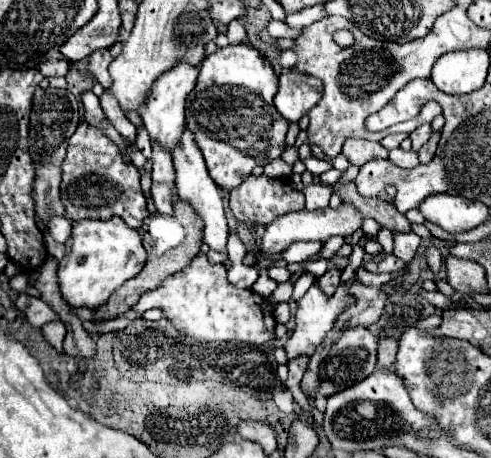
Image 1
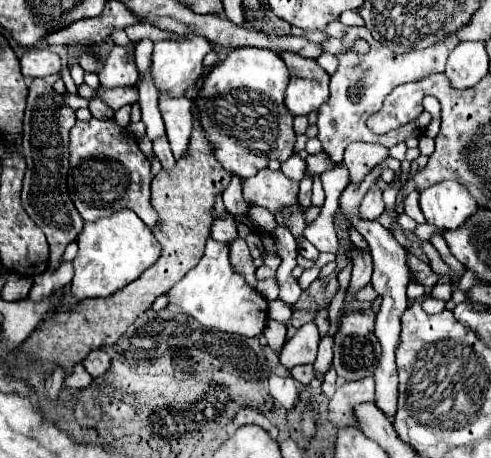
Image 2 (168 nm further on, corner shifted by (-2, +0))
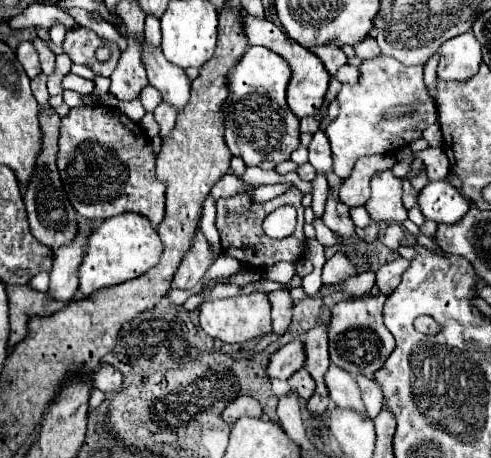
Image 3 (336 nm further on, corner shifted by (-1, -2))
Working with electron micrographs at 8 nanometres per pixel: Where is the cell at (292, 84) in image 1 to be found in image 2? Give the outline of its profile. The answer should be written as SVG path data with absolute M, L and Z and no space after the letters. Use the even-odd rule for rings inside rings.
M282 54L282 60L290 72L290 84L284 104L292 116L302 116L318 110L328 100L328 72L324 72L314 60L298 54Z

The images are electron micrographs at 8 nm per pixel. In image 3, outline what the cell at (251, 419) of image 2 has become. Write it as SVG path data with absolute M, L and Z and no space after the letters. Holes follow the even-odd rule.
M239 396L235 398L233 402L227 404L225 412L221 414L221 418L227 422L227 424L233 424L235 420L243 418L243 416L253 416L253 418L259 418L263 412L261 412L261 406L255 398L251 396Z

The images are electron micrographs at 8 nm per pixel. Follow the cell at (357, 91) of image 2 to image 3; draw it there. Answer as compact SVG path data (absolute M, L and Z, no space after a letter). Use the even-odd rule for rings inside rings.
M381 56L363 60L359 72L359 84L343 84L337 96L341 104L339 116L325 130L333 150L333 172L341 180L351 176L351 170L359 158L373 154L393 154L421 138L423 130L437 120L435 104L423 84L423 66L405 66L395 58ZM395 106L407 106L411 108L411 114L385 118L385 114Z

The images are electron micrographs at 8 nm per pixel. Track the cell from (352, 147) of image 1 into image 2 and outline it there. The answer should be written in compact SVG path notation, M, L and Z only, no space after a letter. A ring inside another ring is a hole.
M352 142L344 152L344 166L350 170L350 182L358 184L378 164L388 158L388 150L380 144Z

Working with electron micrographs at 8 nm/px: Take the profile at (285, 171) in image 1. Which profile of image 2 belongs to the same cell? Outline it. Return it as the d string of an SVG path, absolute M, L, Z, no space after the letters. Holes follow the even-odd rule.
M296 154L296 156L290 156L286 162L282 162L282 174L292 178L292 180L302 180L304 172L306 172L306 162Z

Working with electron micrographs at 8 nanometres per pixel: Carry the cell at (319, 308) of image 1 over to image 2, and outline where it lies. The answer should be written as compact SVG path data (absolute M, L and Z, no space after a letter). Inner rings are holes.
M314 322L304 324L282 348L280 362L286 368L294 368L298 364L314 364L316 350L320 342L320 332Z

